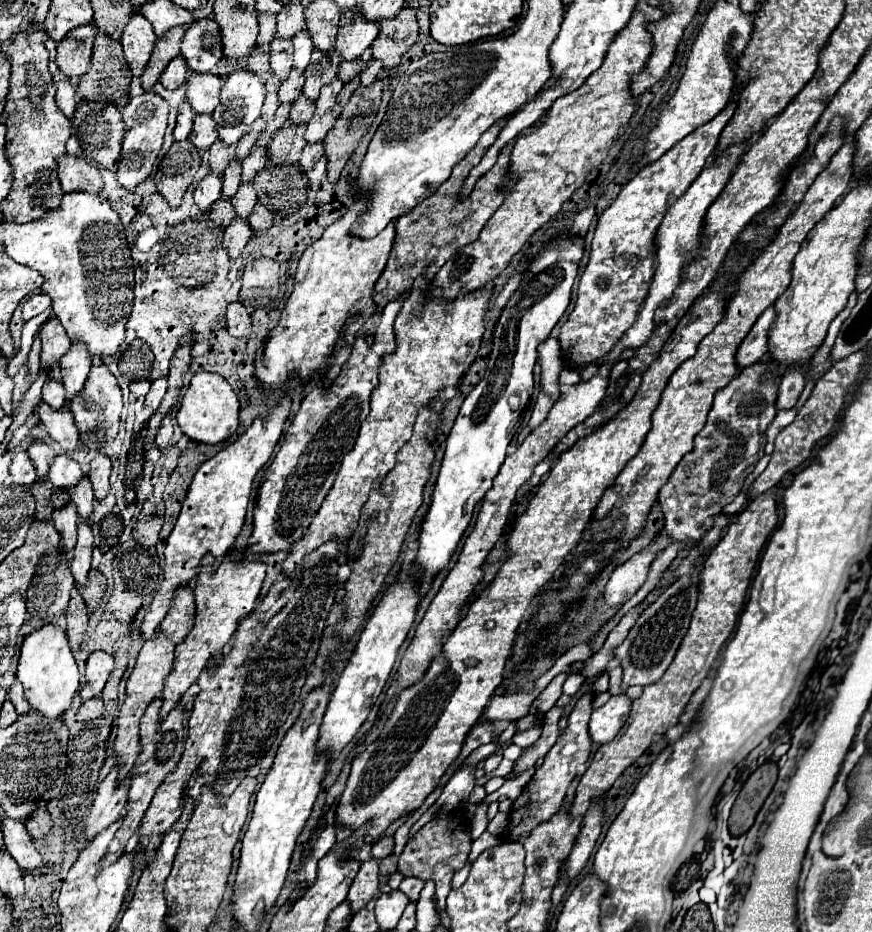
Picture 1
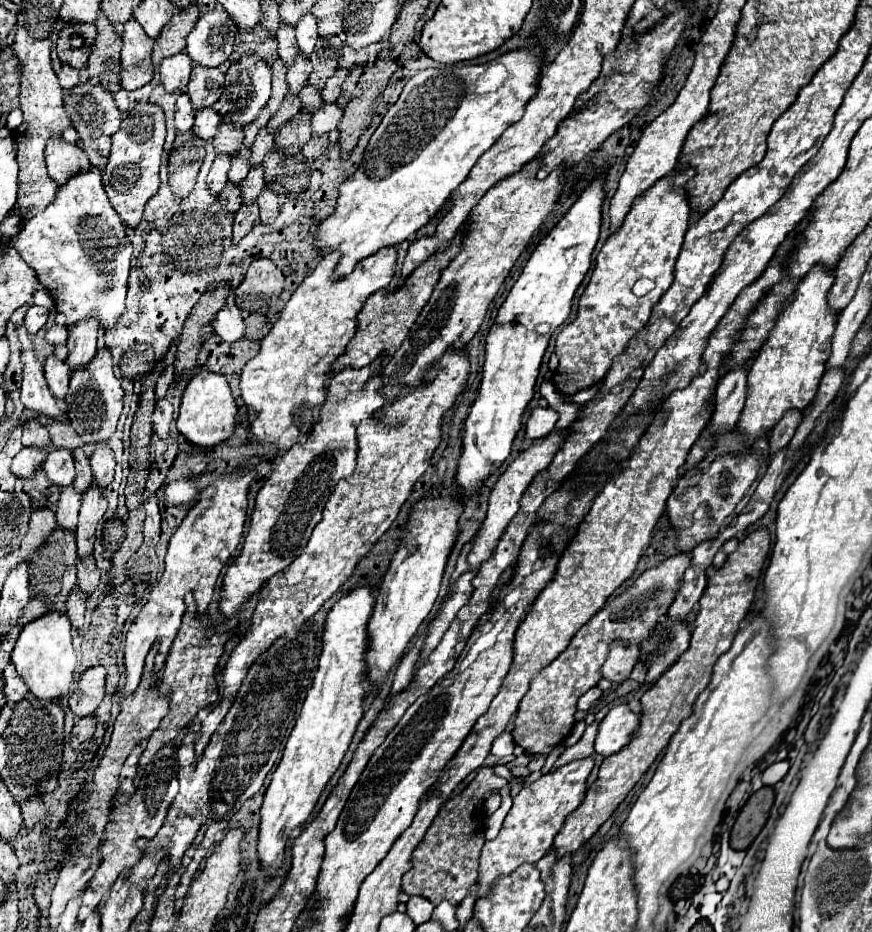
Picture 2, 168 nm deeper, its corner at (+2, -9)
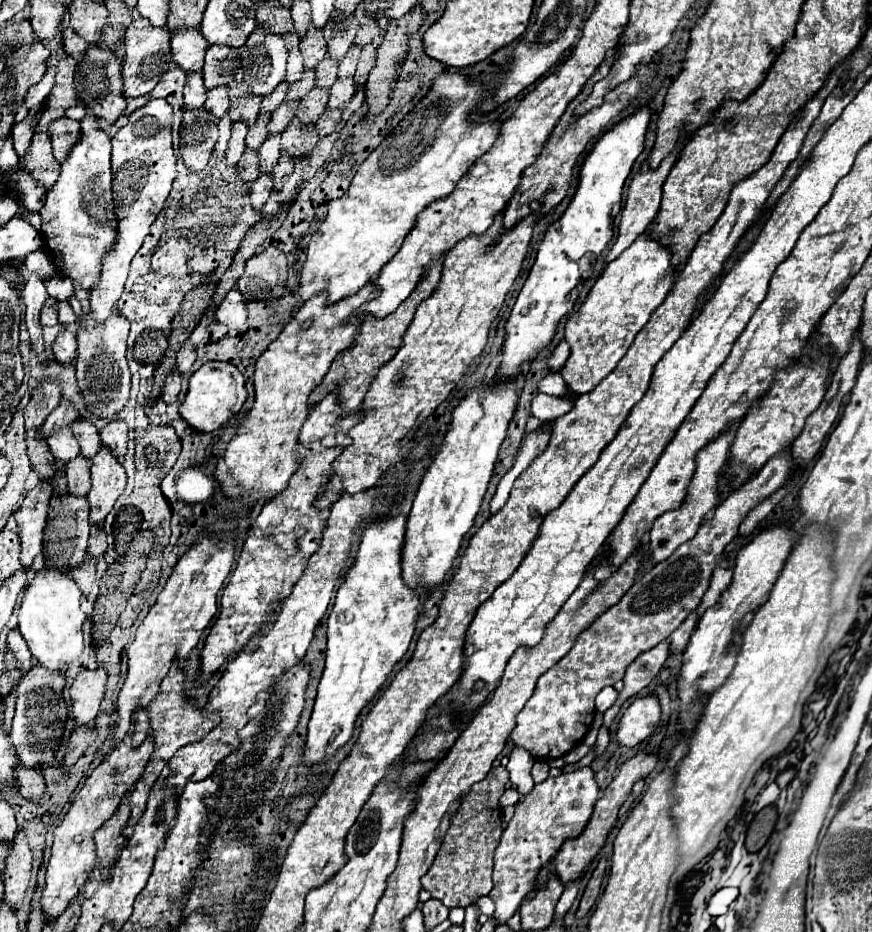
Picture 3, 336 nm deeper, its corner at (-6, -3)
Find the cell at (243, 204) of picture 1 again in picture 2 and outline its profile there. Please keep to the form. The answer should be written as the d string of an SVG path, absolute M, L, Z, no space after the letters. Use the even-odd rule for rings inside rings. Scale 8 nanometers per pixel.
M262 165L250 167L248 177L240 183L242 189L242 205L246 203L256 203L260 191L264 189L264 173L262 173Z

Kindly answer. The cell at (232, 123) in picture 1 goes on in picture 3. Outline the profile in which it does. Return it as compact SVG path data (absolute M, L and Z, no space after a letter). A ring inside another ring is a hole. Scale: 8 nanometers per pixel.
M258 27L242 47L242 69L244 69L244 83L252 87L252 93L258 97L264 97L276 89L276 85L286 75L286 61L288 61L288 49L284 43L284 37L266 29Z

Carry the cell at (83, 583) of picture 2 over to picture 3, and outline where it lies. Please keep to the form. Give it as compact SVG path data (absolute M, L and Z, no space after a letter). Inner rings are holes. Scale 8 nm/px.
M90 525L90 541L88 541L88 555L100 557L106 551L106 533L100 525Z

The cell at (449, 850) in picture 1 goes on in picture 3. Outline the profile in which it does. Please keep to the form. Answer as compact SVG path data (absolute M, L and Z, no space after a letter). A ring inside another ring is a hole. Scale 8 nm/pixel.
M494 767L484 781L478 781L470 787L468 795L462 797L462 803L454 817L450 819L450 827L446 837L442 839L440 851L430 867L430 871L422 877L422 887L430 891L430 895L442 901L446 907L468 907L478 897L490 893L492 885L492 869L494 869L494 849L502 837L502 819L500 819L500 803L498 799L506 791L508 771L506 767Z

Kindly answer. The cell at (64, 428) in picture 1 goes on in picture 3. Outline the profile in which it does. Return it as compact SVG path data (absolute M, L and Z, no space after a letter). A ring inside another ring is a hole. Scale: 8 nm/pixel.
M30 273L28 281L22 289L22 301L26 305L26 325L28 325L28 333L32 343L36 345L38 355L42 357L44 353L44 341L42 341L42 327L40 327L40 309L42 303L48 299L46 287L44 287L44 279L38 273Z

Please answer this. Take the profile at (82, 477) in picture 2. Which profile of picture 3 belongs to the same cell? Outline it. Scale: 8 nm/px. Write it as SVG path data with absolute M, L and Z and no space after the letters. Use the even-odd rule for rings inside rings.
M78 419L78 421L74 421L72 431L74 431L74 437L80 441L82 455L84 455L86 459L92 459L92 457L98 453L98 447L102 445L100 433L98 433L96 425L94 425L92 421Z

